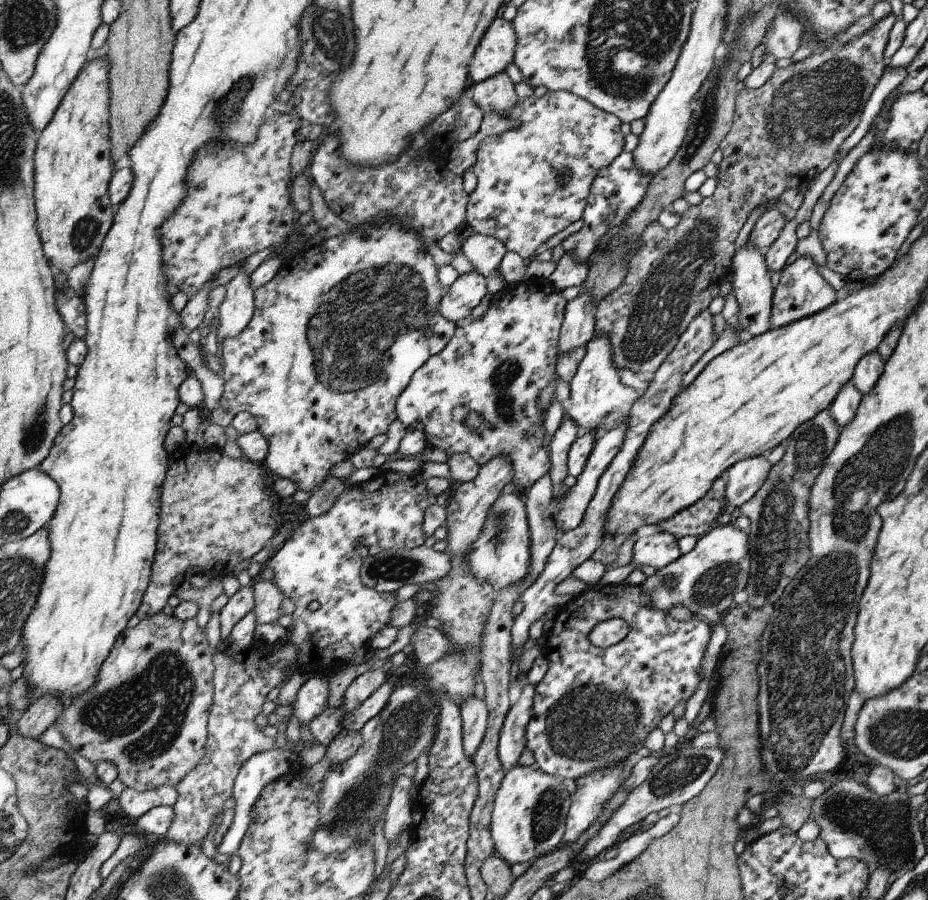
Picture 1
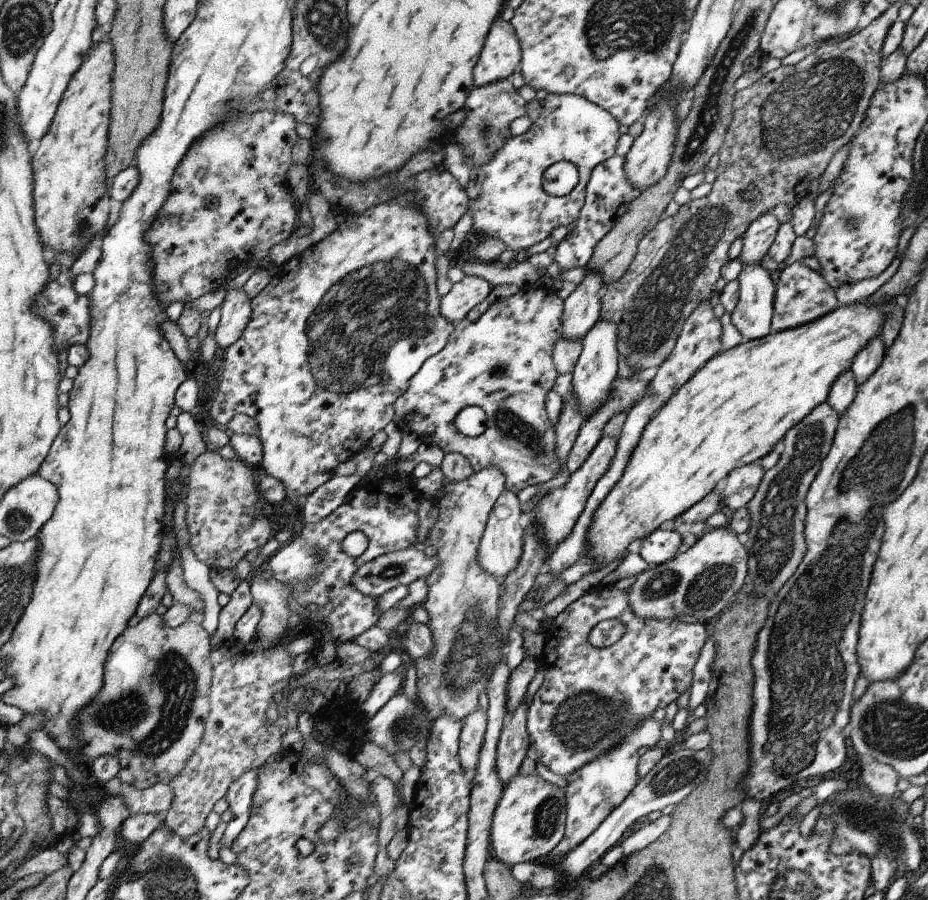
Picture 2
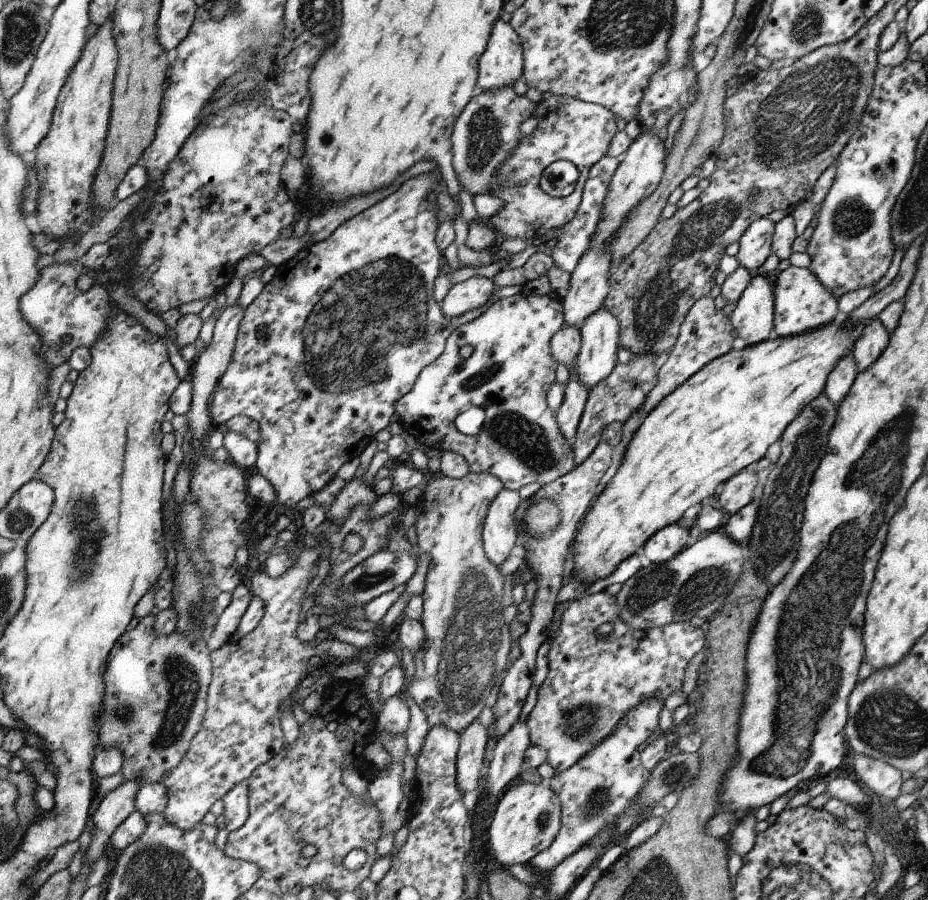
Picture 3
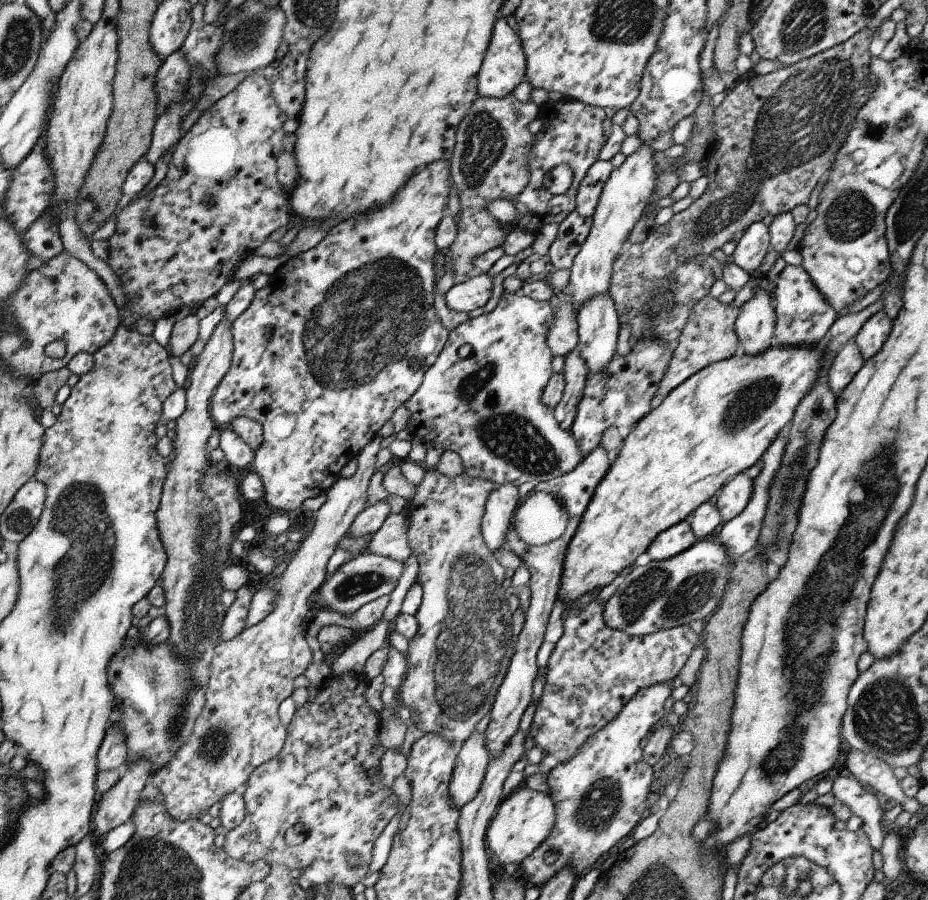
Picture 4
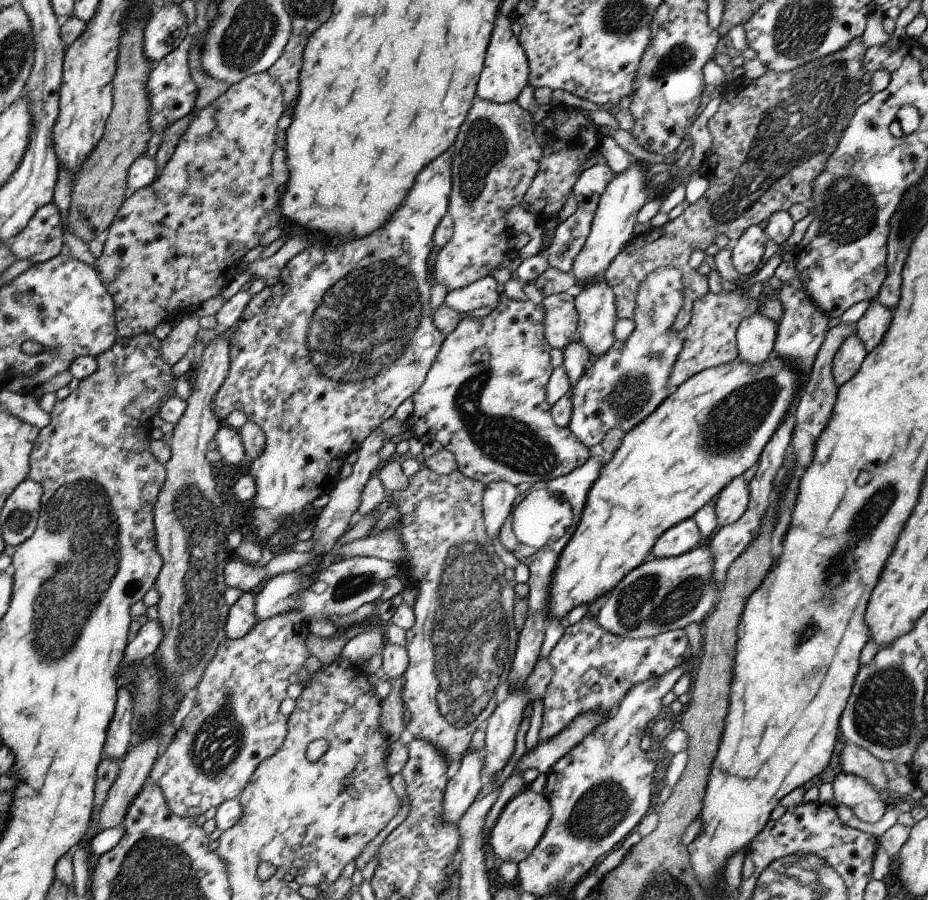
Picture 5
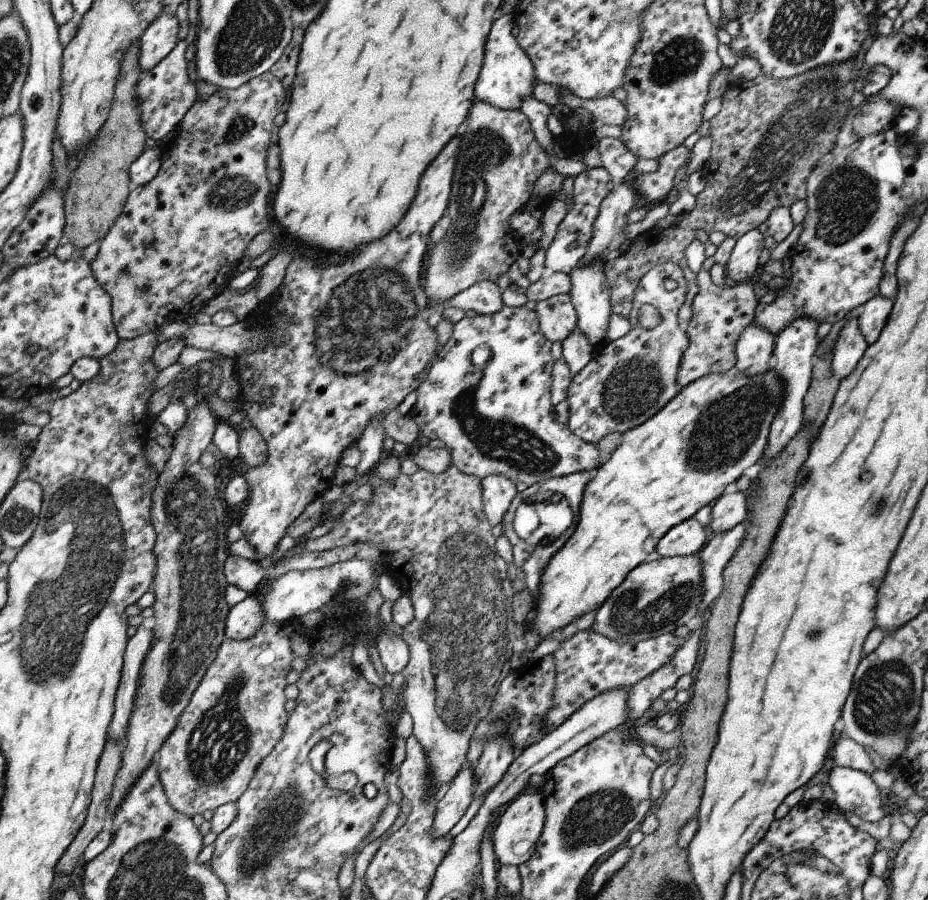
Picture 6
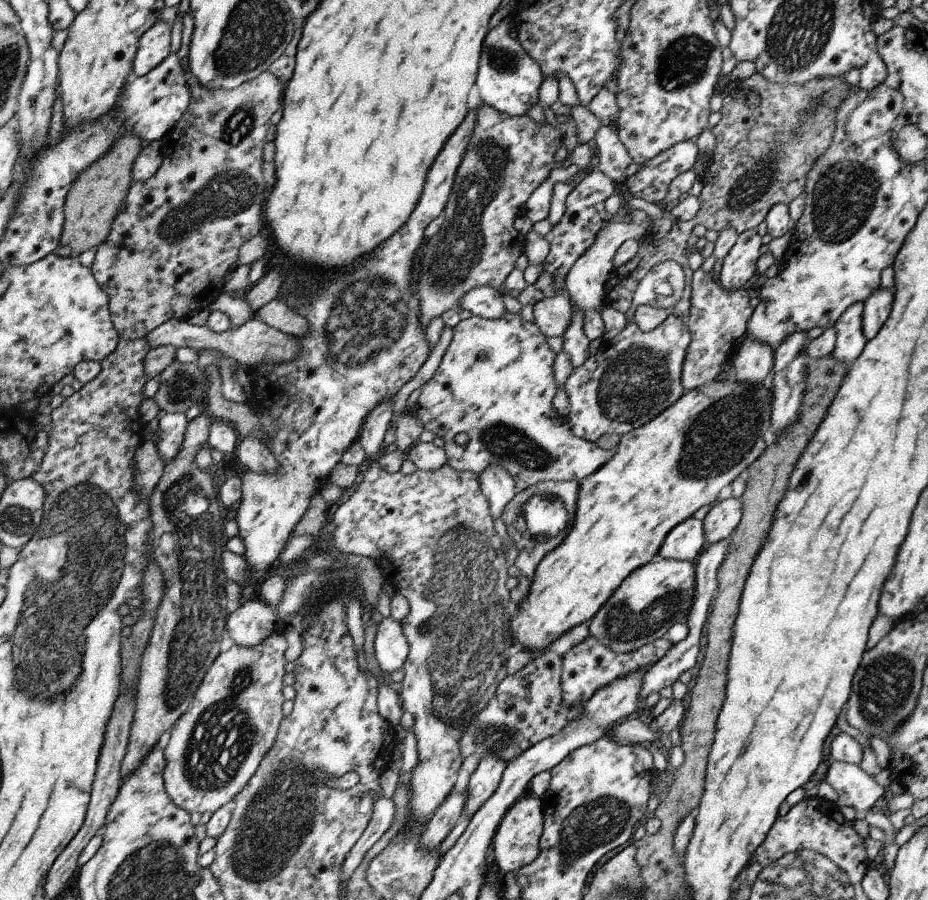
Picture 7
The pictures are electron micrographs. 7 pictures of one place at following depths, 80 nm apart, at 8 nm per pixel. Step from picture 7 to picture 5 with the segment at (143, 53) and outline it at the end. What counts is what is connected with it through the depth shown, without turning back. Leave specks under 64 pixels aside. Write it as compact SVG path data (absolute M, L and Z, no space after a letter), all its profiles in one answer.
M167 5L154 10L144 30L144 50L153 64L170 55L186 38L186 18L180 6Z

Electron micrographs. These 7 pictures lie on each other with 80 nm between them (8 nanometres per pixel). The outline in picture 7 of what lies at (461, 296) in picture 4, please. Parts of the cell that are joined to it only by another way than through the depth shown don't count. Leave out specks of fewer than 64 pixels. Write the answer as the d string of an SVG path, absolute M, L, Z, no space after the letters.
M487 286L468 291L462 298L461 310L464 309L484 319L499 319L505 313L500 291Z

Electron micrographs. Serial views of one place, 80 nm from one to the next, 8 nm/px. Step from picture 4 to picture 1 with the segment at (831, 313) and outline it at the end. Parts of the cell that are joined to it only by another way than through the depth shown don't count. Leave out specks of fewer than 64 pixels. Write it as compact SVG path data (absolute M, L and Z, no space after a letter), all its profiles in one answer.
M802 257L786 265L780 273L780 281L773 292L770 324L772 329L777 329L793 322L800 321L804 317L833 305L836 300L836 291L820 275L819 267L811 258Z

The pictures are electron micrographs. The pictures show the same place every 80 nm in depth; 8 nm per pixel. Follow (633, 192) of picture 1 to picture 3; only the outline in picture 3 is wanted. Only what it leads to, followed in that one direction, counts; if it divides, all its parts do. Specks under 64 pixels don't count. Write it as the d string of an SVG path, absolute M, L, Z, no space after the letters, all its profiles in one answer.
M607 155L602 157L596 164L592 165L590 174L584 183L581 201L576 214L572 217L571 221L568 221L561 227L559 235L551 243L551 257L553 258L553 263L558 268L571 273L578 264L580 257L583 256L587 248L591 245L592 235L599 225L601 208L603 207L603 200L607 195L607 188L618 165L619 160L616 157L608 157Z

